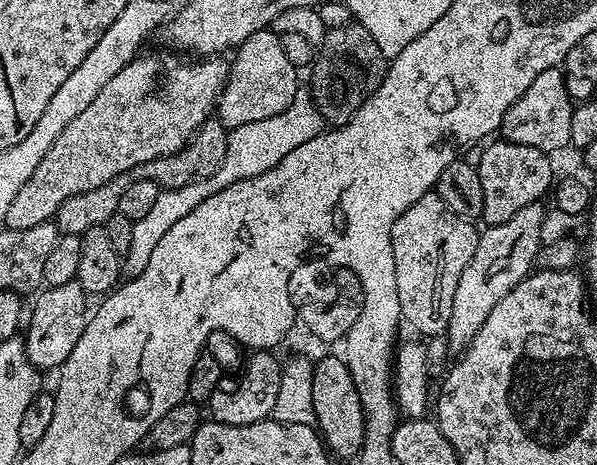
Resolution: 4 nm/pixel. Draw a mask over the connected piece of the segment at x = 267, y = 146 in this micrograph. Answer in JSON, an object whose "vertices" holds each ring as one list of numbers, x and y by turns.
{"vertices":[[301,91,293,99,293,103,289,103,289,107,281,111,281,115,257,119,257,123,245,123,245,127,230,130,227,135,227,154,217,171,213,171,213,175,202,177,200,181,188,185,164,188,157,195,153,208,146,213,145,219,135,222,135,238,133,243,129,243,129,251,125,255,126,272,128,269,131,277,141,275,141,271,149,267,149,255,153,255,153,247,157,247,165,231,169,231,169,227,173,227,177,219,185,219,185,215,189,215,189,211,193,211,201,202,209,199,209,195,277,167,277,163,281,163,281,159,285,159,289,151,297,151,301,143,309,143,318,133,324,132,324,129,323,116,317,111,310,92]]}

